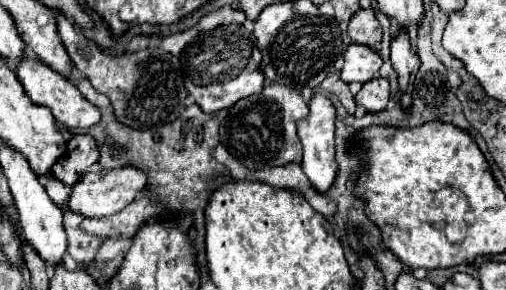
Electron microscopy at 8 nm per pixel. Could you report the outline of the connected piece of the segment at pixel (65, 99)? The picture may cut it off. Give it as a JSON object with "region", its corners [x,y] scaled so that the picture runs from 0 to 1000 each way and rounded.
{"region":[[[47,197],[47,203],[40,210],[40,224],[32,231],[32,252],[36,252],[40,286],[47,293],[55,334],[59,334],[63,348],[71,348],[71,362],[95,369],[95,376],[103,383],[107,410],[111,410],[119,431],[126,431],[126,438],[134,438],[134,445],[150,445],[150,438],[170,445],[170,438],[182,438],[182,431],[198,424],[198,383],[194,383],[194,369],[186,369],[178,348],[170,348],[170,341],[162,334],[162,321],[150,307],[150,293],[146,293],[138,272],[130,272],[126,259],[103,245],[103,238],[99,238],[95,224],[87,224],[83,210]]]}

